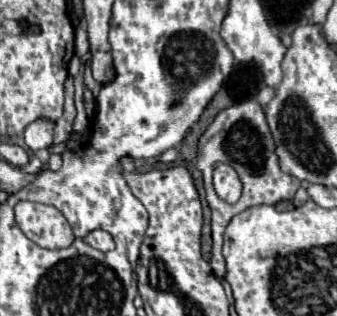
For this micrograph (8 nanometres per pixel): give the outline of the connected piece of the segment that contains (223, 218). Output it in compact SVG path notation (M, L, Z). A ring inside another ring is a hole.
M254 100L234 104L226 110L222 110L214 118L214 122L200 136L196 166L204 174L206 198L208 198L210 210L212 210L214 250L212 250L210 266L212 266L212 270L218 278L224 278L226 276L226 264L224 264L224 256L222 256L222 236L224 236L224 230L226 230L228 222L232 220L232 216L236 216L236 214L240 214L240 212L244 212L246 208L252 208L252 206L260 206L260 204L274 206L282 200L292 200L296 190L300 188L300 180L296 180L294 176L288 176L280 170L278 156L274 152L274 140L272 140L270 128L268 128L266 118L264 118L264 110ZM216 162L228 162L238 172L238 176L242 180L242 196L236 204L228 204L224 200L220 200L218 194L214 192L212 172L214 172Z

